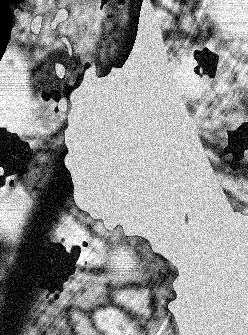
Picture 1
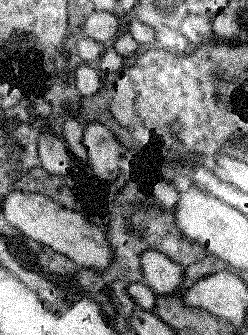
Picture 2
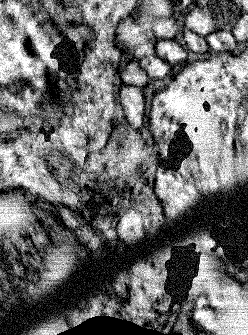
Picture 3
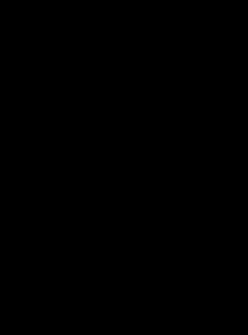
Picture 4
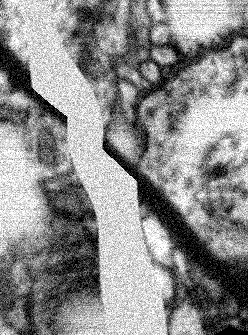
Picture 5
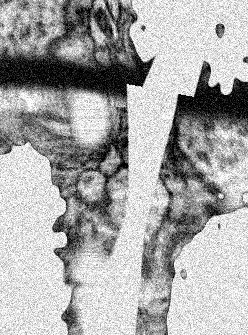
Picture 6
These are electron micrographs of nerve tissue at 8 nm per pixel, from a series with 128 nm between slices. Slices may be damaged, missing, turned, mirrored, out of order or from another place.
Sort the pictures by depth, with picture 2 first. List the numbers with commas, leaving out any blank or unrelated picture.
2, 1, 6, 3, 5

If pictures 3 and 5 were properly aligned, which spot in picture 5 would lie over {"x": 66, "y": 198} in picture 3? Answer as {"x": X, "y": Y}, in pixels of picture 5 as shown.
{"x": 46, "y": 159}

